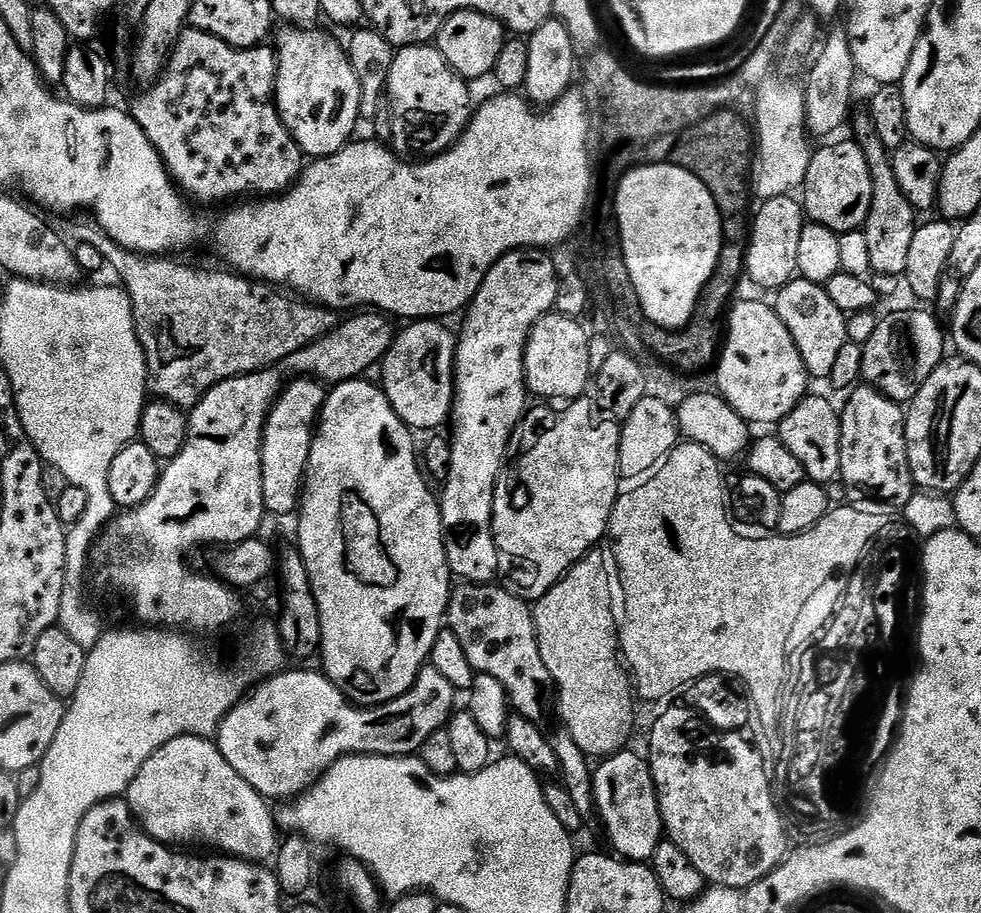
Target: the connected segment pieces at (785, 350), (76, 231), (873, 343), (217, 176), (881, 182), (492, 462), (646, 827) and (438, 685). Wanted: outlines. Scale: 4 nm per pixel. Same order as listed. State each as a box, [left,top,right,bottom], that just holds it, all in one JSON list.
[[715,300,810,426],[72,223,338,410],[860,308,946,406],[130,26,306,205],[855,114,918,277],[439,248,560,584],[592,750,666,861],[214,666,458,802]]

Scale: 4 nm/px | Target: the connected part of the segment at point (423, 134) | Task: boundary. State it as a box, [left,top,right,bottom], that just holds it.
[386,43,474,158]

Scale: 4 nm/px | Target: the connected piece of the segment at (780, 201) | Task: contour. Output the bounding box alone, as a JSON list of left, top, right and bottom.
[746,195,806,290]

